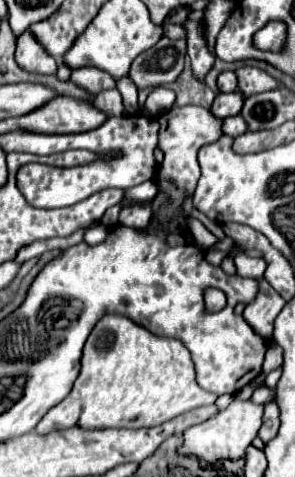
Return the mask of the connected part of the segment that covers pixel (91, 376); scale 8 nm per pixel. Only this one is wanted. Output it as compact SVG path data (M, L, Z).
M109 314L97 322L85 342L81 370L69 396L45 414L37 424L37 432L49 434L71 426L83 430L151 428L215 400L217 394L197 386L189 350L179 340L155 338L129 318Z

